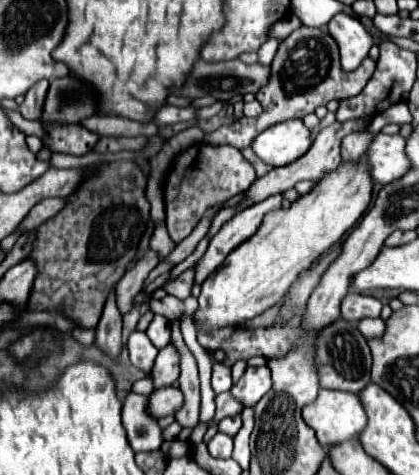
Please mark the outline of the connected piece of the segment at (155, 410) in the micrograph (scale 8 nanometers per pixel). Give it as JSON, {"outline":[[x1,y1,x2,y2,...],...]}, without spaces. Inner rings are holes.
{"outline":[[160,387,154,389,148,395,148,407,146,411,154,417,166,417,166,415,174,415,178,411,178,407,182,407,182,391,174,389,174,387]]}

